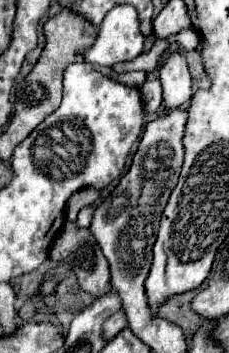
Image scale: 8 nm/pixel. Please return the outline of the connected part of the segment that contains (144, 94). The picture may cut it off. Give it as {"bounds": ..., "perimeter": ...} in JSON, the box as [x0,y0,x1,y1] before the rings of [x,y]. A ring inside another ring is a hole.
{"bounds":[141,81,161,113],"perimeter":[[[145,81],[141,85],[141,99],[143,99],[145,113],[155,113],[161,107],[161,83]]]}

